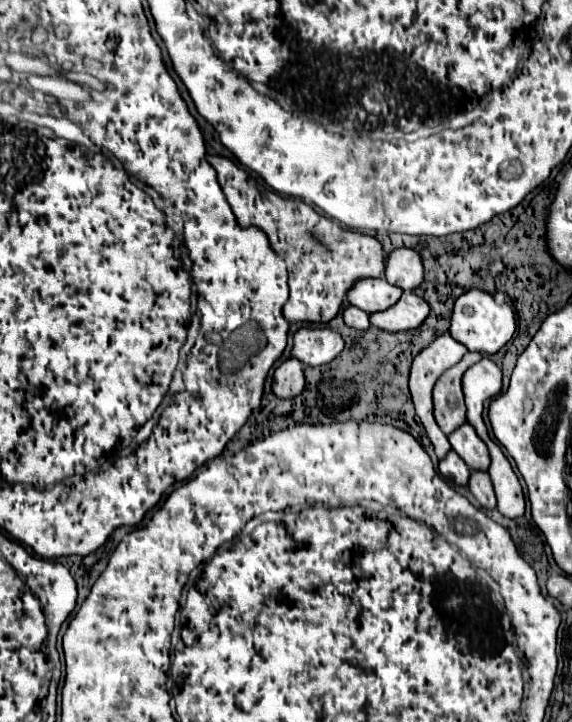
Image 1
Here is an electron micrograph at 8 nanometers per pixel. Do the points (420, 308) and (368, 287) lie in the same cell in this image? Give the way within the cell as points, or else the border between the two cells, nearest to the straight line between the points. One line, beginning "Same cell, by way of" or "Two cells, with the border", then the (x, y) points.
Two cells, with the border (369, 315), (375, 312), (382, 312), (393, 306), (403, 295), (404, 291)

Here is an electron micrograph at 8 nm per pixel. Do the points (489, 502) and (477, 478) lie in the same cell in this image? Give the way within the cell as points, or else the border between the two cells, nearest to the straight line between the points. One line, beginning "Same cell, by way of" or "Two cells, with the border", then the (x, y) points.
Same cell, by way of (491, 498)

